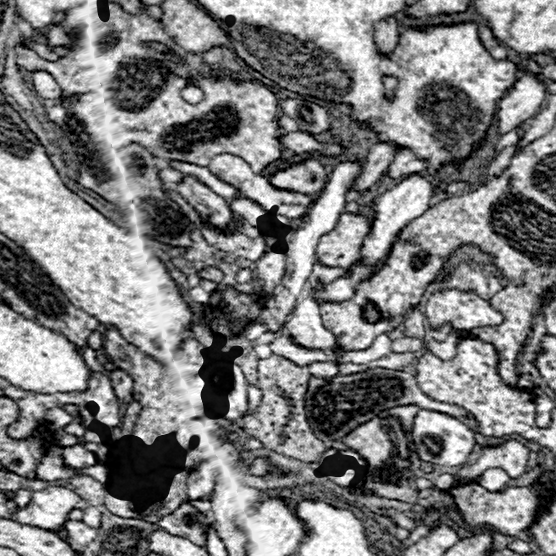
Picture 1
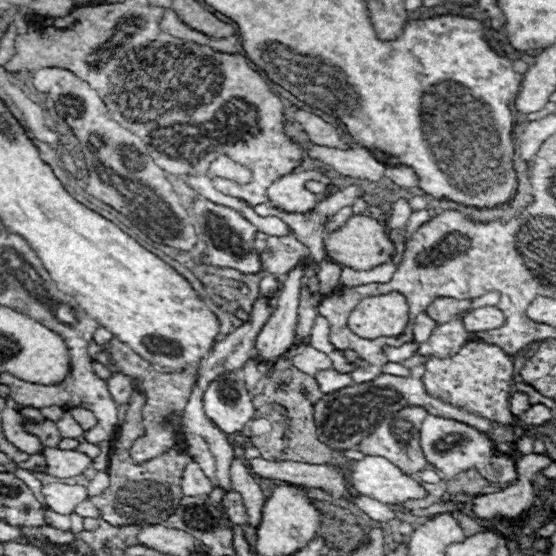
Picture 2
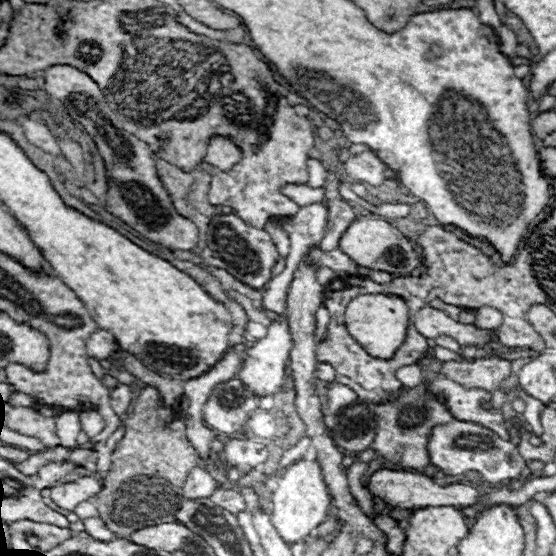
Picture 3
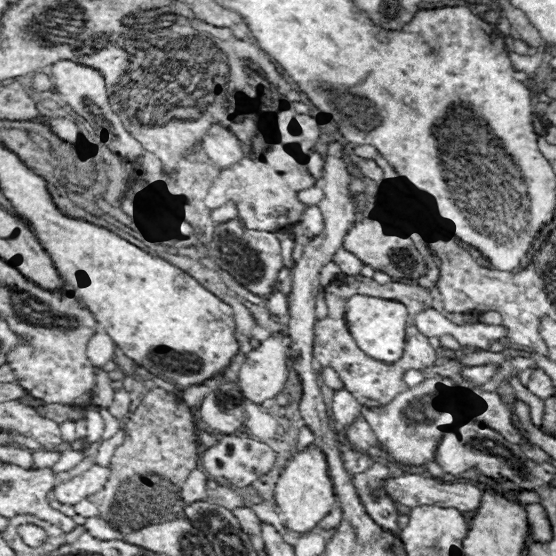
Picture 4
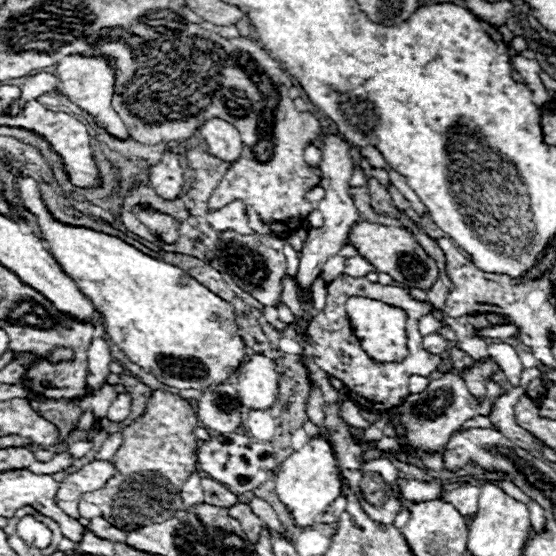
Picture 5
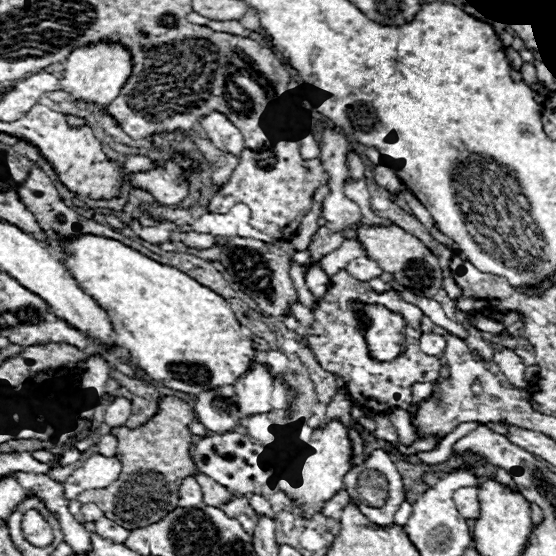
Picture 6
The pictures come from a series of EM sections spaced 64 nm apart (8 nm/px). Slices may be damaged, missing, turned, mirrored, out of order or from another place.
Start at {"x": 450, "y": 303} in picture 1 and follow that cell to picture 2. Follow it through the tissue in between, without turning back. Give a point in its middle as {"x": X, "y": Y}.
{"x": 485, "y": 319}

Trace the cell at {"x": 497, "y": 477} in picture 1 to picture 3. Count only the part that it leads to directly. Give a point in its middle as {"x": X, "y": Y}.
{"x": 457, "y": 447}

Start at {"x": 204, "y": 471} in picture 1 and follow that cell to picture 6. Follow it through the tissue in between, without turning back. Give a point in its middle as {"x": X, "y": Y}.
{"x": 191, "y": 496}

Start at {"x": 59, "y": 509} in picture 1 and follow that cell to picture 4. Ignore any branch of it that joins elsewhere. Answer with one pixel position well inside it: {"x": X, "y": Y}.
{"x": 72, "y": 492}

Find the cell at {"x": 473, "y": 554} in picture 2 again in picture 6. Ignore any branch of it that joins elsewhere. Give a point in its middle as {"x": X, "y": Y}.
{"x": 501, "y": 533}

